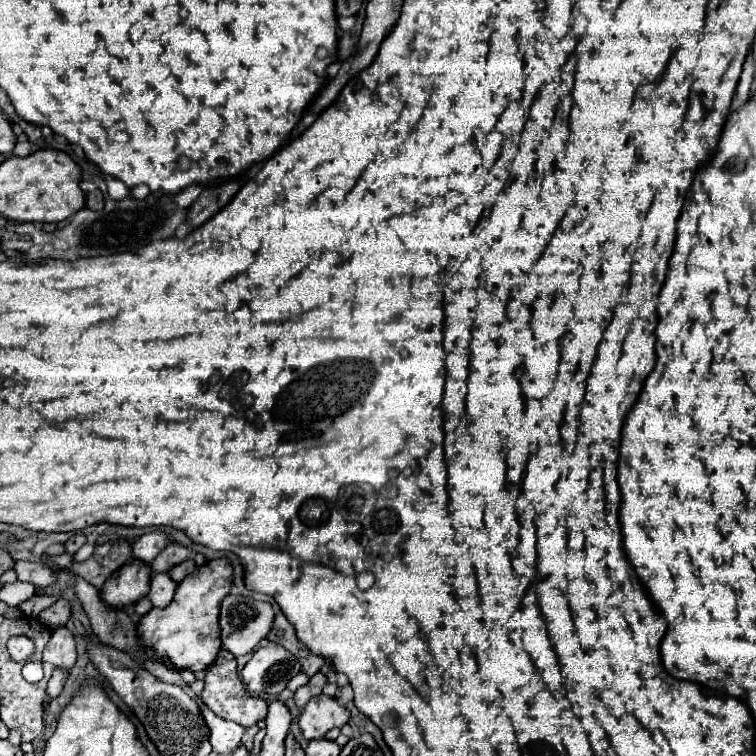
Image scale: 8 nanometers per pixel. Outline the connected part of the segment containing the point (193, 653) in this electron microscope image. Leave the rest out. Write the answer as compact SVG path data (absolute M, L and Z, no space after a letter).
M225 558L211 560L209 564L195 568L177 586L177 592L167 608L153 608L139 620L137 636L141 646L145 650L153 650L153 656L171 670L207 670L221 650L217 608L221 608L221 600L229 594L231 586L231 566Z

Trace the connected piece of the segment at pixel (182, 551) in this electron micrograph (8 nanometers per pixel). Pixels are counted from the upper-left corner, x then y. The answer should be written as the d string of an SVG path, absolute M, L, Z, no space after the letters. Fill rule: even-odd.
M169 544L151 562L151 570L153 572L169 572L169 568L173 568L189 558L193 558L193 552L189 548L183 548L181 544Z

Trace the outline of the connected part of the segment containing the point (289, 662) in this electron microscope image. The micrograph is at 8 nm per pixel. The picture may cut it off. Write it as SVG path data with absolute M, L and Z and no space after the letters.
M267 642L255 650L251 660L243 666L241 676L251 694L261 696L261 692L265 692L277 696L299 670L301 664L291 652L285 652L279 644Z

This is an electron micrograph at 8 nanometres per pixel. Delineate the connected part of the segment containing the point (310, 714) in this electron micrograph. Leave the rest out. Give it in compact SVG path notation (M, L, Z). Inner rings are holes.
M319 694L307 702L299 720L297 724L301 728L301 734L309 742L323 738L331 728L345 726L349 722L349 710L343 708L335 698Z

